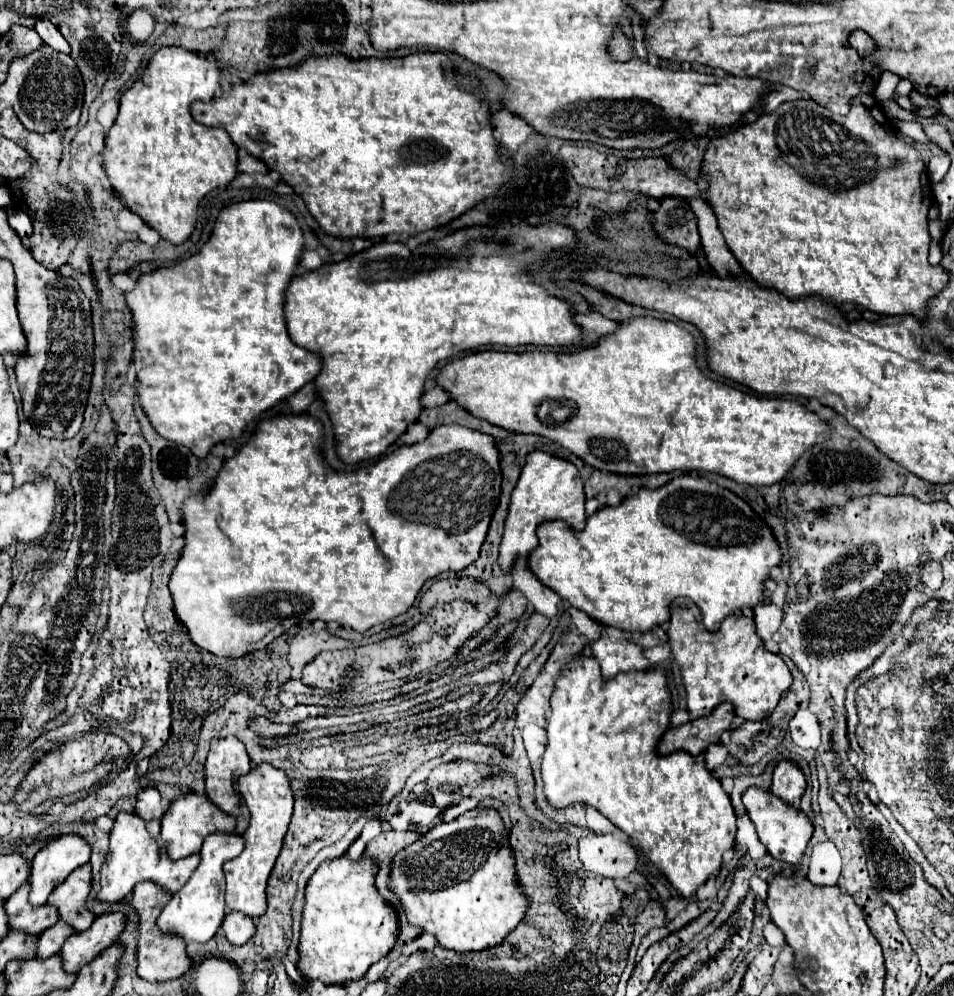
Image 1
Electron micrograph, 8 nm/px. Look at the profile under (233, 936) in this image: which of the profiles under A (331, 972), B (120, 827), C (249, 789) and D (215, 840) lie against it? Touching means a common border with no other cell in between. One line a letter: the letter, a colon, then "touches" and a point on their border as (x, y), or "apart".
A: apart
B: apart
C: touches (243, 913)
D: touches (223, 918)

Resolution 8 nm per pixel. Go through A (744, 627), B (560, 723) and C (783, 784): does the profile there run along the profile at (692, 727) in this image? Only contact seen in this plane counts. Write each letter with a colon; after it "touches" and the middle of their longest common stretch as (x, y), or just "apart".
A: touches (715, 707)
B: touches (690, 753)
C: apart

